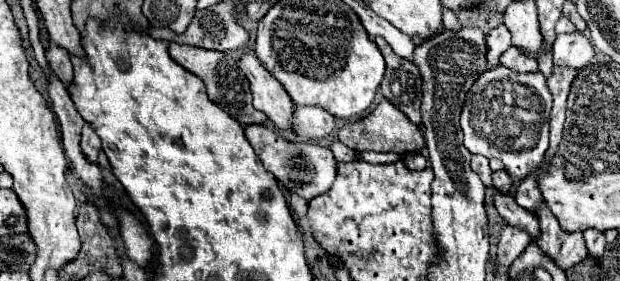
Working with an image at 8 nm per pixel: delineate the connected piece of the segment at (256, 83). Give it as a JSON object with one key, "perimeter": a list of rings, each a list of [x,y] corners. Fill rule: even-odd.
{"perimeter":[[[252,51],[242,55],[240,69],[250,81],[254,107],[262,111],[274,123],[276,129],[294,133],[294,103],[290,101],[290,95],[286,95],[282,85],[270,73],[266,73],[264,65],[258,61],[258,57],[254,57]]]}

